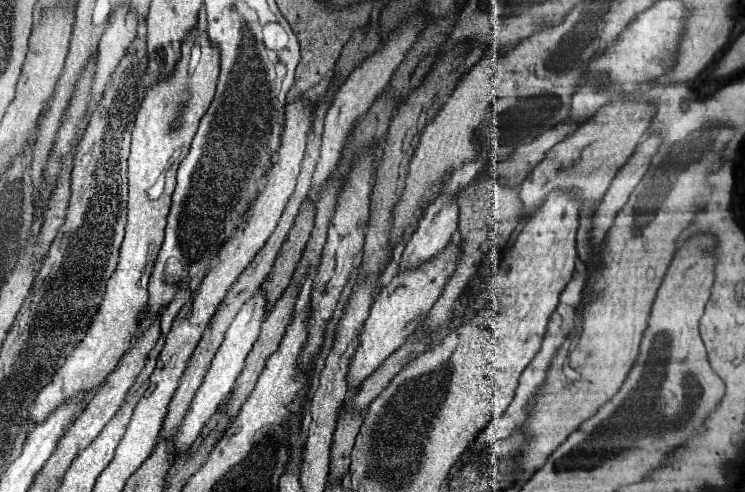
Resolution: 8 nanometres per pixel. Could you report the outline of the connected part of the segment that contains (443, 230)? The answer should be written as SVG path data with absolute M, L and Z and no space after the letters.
M439 195L423 213L417 231L405 245L399 271L417 269L419 265L437 257L449 243L457 229L459 209L451 197Z

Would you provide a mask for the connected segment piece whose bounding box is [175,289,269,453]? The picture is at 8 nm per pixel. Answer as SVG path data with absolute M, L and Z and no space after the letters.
M259 289L255 291L255 295L241 307L241 311L237 313L237 317L233 319L233 323L229 325L229 329L225 331L225 339L219 347L219 351L215 353L213 357L213 363L203 379L203 385L199 387L199 391L195 393L195 399L191 403L191 411L187 415L187 419L183 419L183 427L179 427L179 437L175 437L175 453L181 451L181 449L189 449L191 443L197 439L197 435L201 433L203 425L211 419L211 415L217 411L219 403L231 393L233 385L235 385L235 379L239 377L239 373L243 371L243 363L245 363L245 357L247 353L251 351L251 347L255 345L257 337L259 337L259 331L261 331L261 325L263 321L267 319L267 309L269 301L267 301L267 295L265 295L265 289Z

